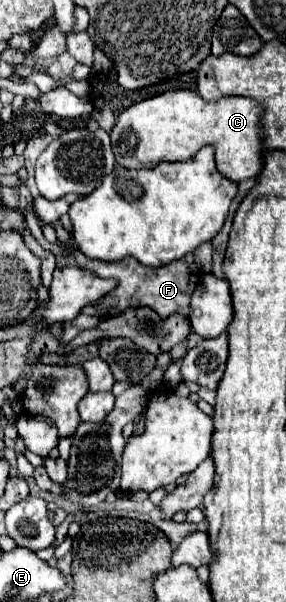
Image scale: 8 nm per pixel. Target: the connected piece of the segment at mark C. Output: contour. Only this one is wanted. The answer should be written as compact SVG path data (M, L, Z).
M170 91L158 97L140 101L116 119L112 137L112 151L116 163L126 169L156 167L164 161L186 161L200 147L212 145L216 151L218 171L232 179L252 179L262 169L262 141L260 141L260 105L248 97L222 97L214 103L204 101L194 91Z

